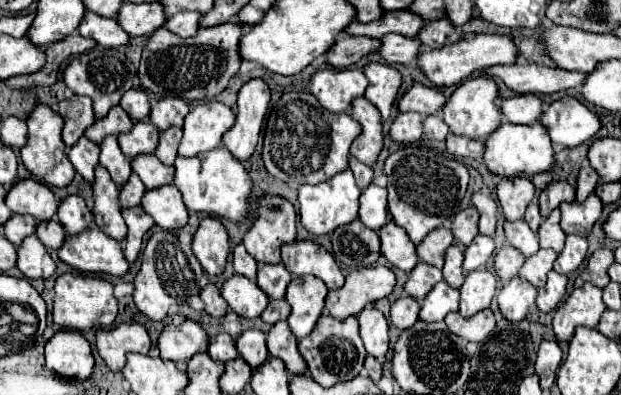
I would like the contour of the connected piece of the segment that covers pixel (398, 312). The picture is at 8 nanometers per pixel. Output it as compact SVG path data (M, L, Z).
M401 296L391 304L391 322L399 330L407 330L417 322L419 316L419 302L411 296Z

